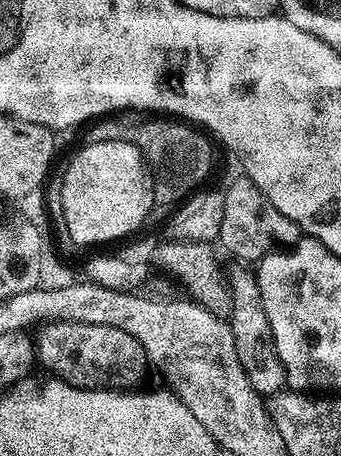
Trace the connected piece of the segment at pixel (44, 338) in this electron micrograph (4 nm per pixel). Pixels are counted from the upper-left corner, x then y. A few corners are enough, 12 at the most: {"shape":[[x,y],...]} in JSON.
{"shape":[[40,325],[35,360],[76,388],[129,390],[143,346],[115,326]]}

